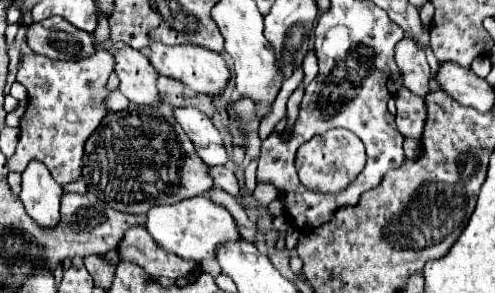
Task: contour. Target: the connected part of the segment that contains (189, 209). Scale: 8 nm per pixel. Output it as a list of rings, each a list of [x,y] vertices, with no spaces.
[[[198,196],[190,200],[182,200],[178,204],[170,206],[154,206],[148,212],[146,230],[154,236],[154,240],[166,248],[168,252],[186,258],[186,260],[210,260],[216,256],[216,248],[226,242],[240,240],[240,232],[236,228],[236,222],[232,214],[214,204],[208,196]]]

